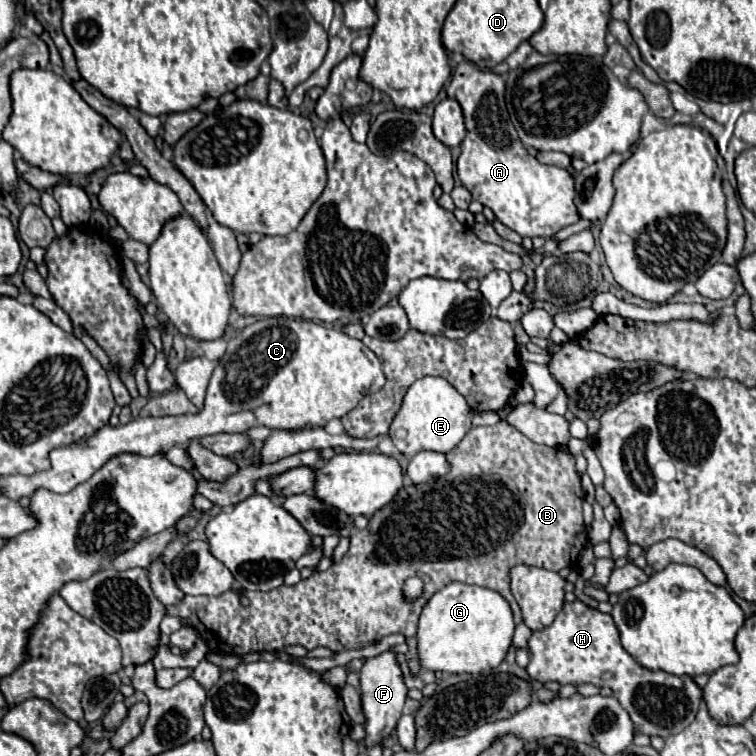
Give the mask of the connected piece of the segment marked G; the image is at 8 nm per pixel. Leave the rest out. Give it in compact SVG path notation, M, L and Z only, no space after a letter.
M452 582L438 590L420 614L418 624L418 662L432 672L464 674L486 672L504 660L512 646L514 618L508 602L482 586Z

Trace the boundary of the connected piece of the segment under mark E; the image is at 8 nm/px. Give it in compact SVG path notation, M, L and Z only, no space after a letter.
M424 376L408 388L402 406L390 424L388 436L392 438L394 446L408 458L422 450L446 454L472 428L472 416L474 412L466 404L464 396L452 384L438 376Z

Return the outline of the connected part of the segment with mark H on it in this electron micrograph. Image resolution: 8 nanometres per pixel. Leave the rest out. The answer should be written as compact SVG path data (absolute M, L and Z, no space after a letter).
M578 598L570 604L564 604L560 614L548 628L532 632L532 636L528 640L528 654L530 654L530 662L526 666L526 672L528 672L530 680L536 680L540 684L552 680L562 686L564 684L576 684L576 686L594 684L598 688L608 686L612 690L612 696L628 712L632 724L636 728L636 734L668 738L676 732L682 732L688 724L692 724L692 720L696 718L698 706L702 702L702 688L690 676L674 676L674 674L668 674L662 670L652 672L652 670L646 670L644 666L640 666L620 644L620 632L614 624L612 616L586 606Z

